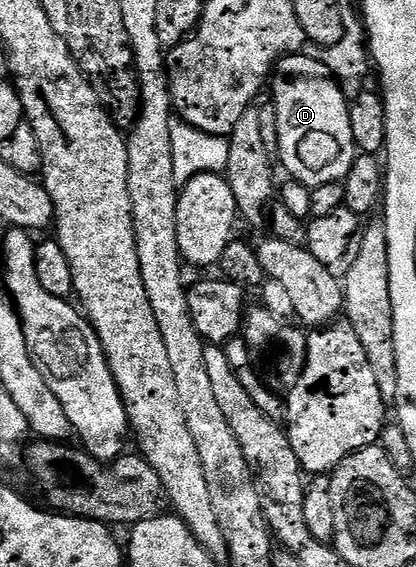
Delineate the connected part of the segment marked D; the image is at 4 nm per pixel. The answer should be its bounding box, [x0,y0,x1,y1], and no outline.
[270,54,358,189]

